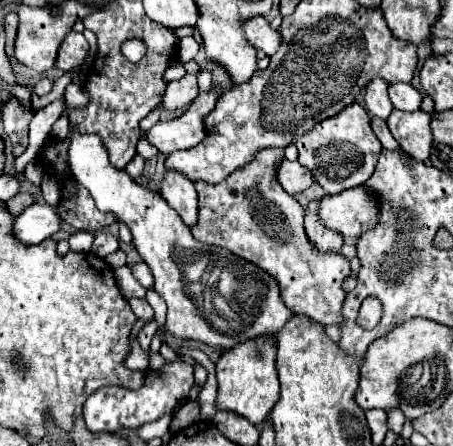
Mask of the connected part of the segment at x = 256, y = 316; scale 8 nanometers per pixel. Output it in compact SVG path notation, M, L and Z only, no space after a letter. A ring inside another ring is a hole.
M70 132L68 166L74 180L92 194L98 210L114 214L118 222L130 228L134 248L154 274L154 290L168 306L166 332L228 350L250 338L278 332L288 318L294 316L294 312L284 306L280 288L272 276L262 274L258 266L238 258L230 250L198 242L160 192L138 184L126 170L118 170L110 164L108 150L98 134ZM200 260L202 270L198 270L196 280L192 280L190 266L200 268Z

